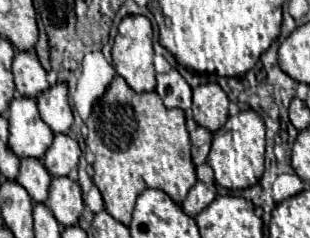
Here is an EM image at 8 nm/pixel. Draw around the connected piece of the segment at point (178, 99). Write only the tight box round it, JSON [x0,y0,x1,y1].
[156,69,192,109]

